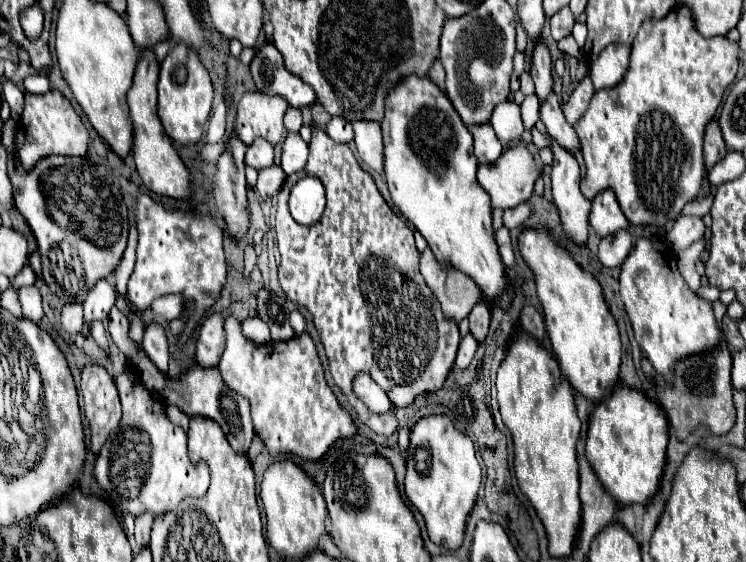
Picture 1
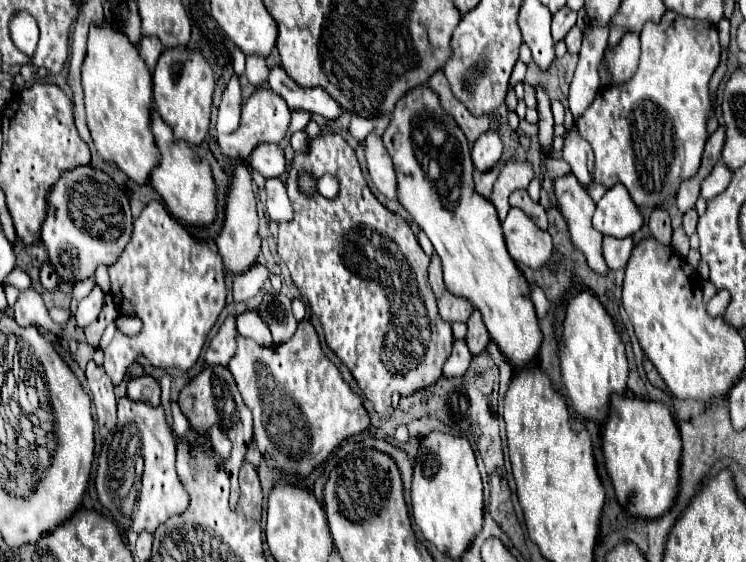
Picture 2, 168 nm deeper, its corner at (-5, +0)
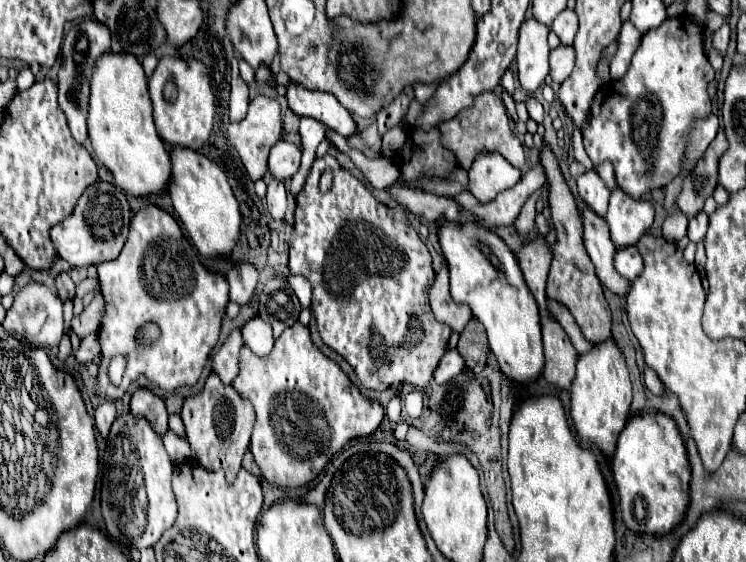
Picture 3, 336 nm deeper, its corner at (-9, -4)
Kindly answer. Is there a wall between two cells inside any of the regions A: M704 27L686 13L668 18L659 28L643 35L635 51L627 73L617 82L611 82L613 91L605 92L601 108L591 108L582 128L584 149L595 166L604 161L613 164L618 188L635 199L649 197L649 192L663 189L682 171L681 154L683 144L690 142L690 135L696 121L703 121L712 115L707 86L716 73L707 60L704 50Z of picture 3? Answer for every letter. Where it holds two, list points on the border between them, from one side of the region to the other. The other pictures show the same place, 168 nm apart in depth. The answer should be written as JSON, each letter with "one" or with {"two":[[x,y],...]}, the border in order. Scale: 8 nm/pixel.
{"A":"one"}

